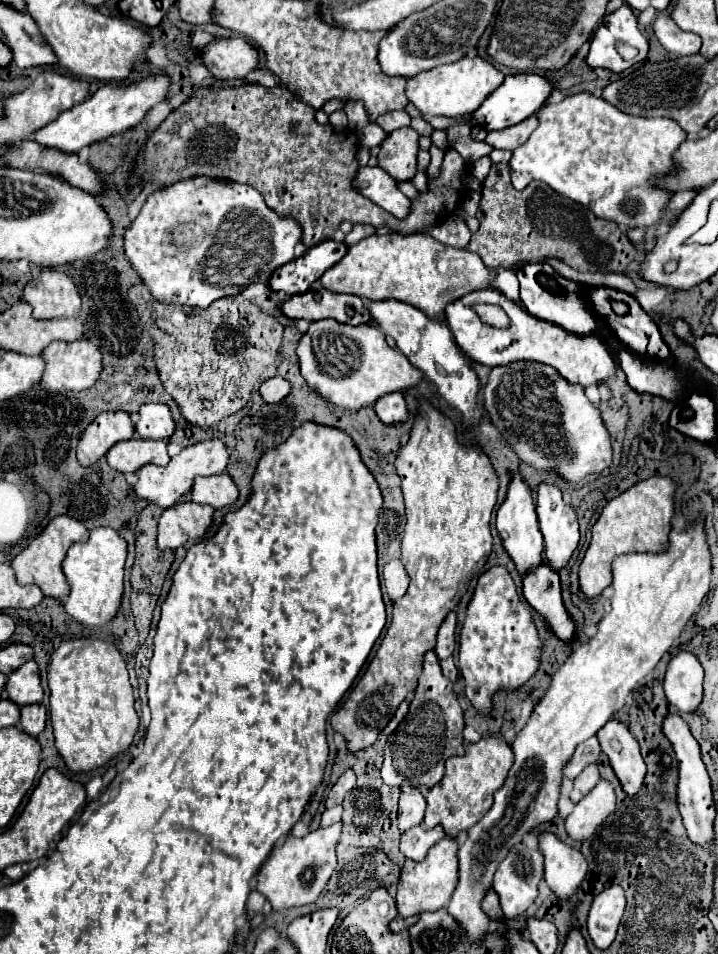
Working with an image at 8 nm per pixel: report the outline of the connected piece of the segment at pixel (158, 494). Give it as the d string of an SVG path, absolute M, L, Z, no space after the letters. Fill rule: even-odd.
M208 439L208 441L200 441L196 445L190 445L186 449L182 449L176 457L170 459L170 463L166 467L158 467L158 465L144 465L136 475L138 475L138 483L134 485L138 497L154 501L156 505L160 505L162 509L174 505L184 493L188 493L192 489L194 477L196 475L220 475L224 473L228 465L228 449L224 445L224 441L220 439Z

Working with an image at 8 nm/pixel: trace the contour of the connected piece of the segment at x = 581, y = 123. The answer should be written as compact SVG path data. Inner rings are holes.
M590 93L568 95L558 105L544 105L544 109L536 113L536 117L538 127L532 131L530 139L524 145L512 151L512 157L508 161L512 173L512 187L516 191L524 189L530 181L544 181L556 193L580 205L586 205L594 211L596 217L610 219L620 227L648 227L662 217L670 193L652 187L650 179L656 175L664 177L664 173L672 169L672 153L686 139L686 133L680 129L680 125L676 125L676 121L670 121L666 117L644 119L624 115L608 101Z

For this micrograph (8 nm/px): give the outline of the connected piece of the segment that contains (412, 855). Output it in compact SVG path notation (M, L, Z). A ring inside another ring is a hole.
M416 825L414 829L406 831L400 839L400 851L406 859L412 861L424 861L428 849L444 837L444 831L440 827L424 829L422 825Z

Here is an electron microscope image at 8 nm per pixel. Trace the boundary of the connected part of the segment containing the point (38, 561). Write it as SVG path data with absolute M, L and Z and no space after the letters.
M60 515L60 517L54 517L48 527L24 549L20 551L14 561L12 561L12 567L16 571L16 579L20 585L28 585L28 583L34 583L42 589L42 593L46 597L54 597L54 599L66 599L70 589L68 589L68 581L62 573L62 561L66 557L66 551L72 543L78 543L78 541L88 541L88 529L68 517L68 515Z

